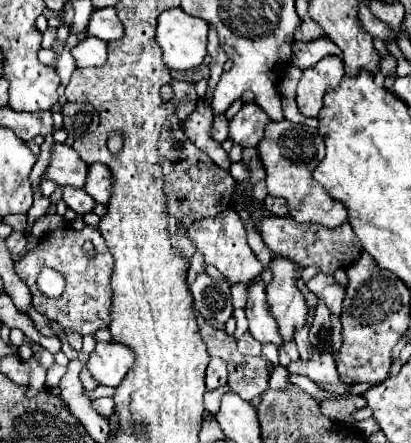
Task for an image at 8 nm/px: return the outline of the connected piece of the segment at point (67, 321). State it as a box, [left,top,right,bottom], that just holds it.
[16,226,114,336]

